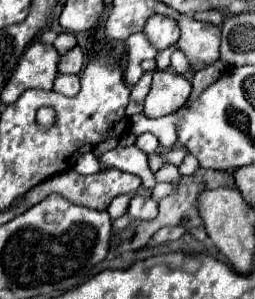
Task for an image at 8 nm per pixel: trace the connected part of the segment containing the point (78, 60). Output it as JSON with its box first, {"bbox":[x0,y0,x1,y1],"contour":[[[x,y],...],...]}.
{"bbox":[60,47,84,75],"contour":[[[74,47],[70,49],[66,55],[62,55],[60,59],[60,73],[68,73],[68,75],[78,75],[82,71],[82,65],[84,65],[84,55],[82,55],[82,49],[80,47]]]}

